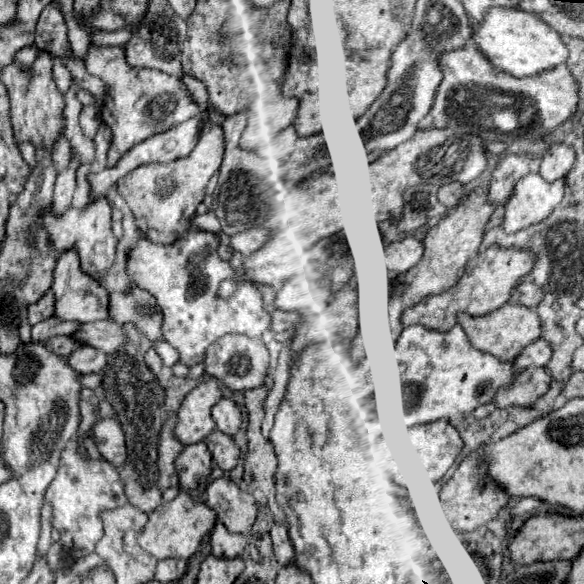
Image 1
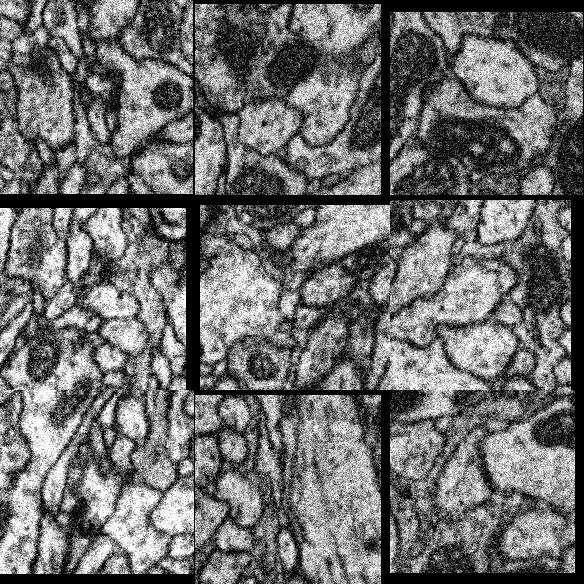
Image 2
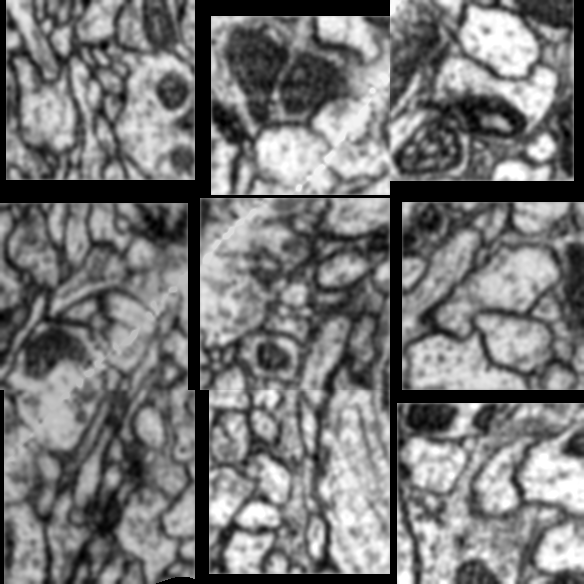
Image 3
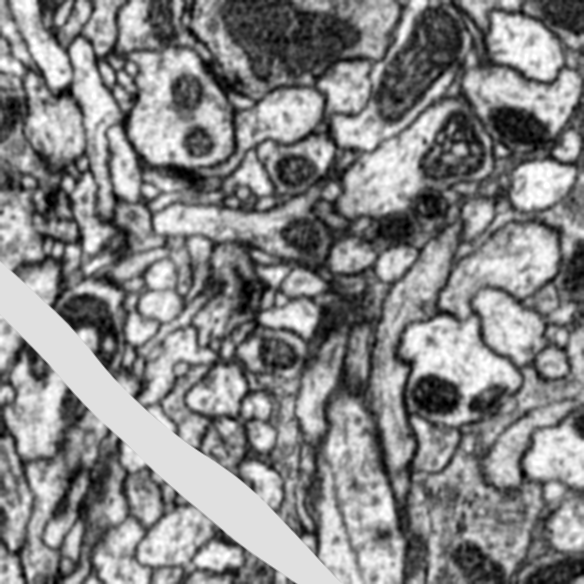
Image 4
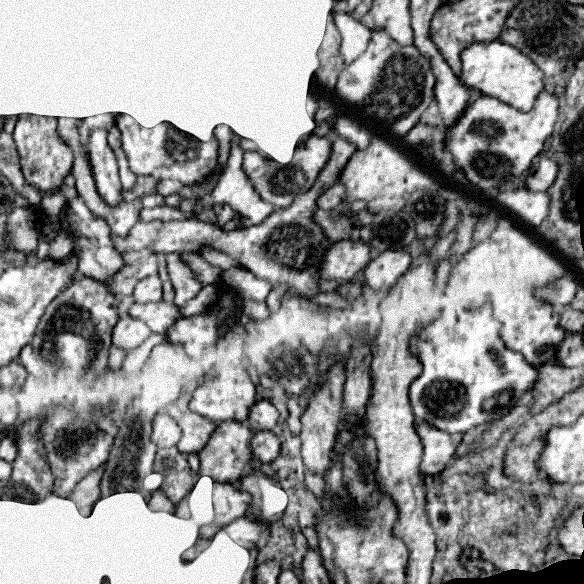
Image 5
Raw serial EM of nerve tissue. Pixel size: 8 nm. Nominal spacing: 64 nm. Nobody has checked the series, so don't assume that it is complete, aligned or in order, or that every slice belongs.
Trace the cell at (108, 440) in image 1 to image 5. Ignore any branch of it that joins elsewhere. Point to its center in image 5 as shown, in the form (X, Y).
(166, 434)

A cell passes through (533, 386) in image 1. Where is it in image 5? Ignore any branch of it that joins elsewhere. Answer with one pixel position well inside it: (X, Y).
(572, 352)

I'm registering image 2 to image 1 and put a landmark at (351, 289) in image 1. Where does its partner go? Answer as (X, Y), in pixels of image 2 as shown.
(372, 303)

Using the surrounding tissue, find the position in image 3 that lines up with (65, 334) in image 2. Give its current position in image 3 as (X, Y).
(61, 337)

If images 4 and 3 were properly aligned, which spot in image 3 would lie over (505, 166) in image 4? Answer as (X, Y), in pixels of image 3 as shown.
(487, 162)

